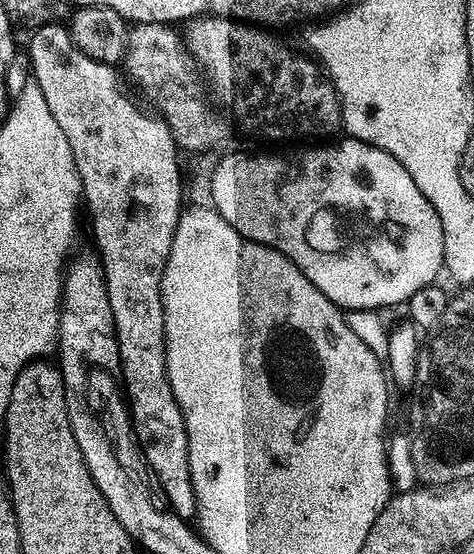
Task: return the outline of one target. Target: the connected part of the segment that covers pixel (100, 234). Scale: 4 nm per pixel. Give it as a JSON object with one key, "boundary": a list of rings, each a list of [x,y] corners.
{"boundary":[[[62,24],[42,25],[40,29],[34,30],[31,37],[31,73],[35,76],[34,84],[41,91],[45,103],[49,103],[49,111],[53,111],[53,119],[61,126],[61,131],[65,139],[69,139],[69,151],[73,151],[75,160],[75,169],[79,172],[79,183],[81,186],[81,197],[91,211],[92,225],[95,227],[95,245],[97,256],[103,266],[103,278],[107,284],[107,294],[109,295],[109,307],[113,311],[113,323],[115,324],[115,338],[119,348],[119,371],[121,374],[121,385],[125,390],[126,400],[129,402],[129,412],[131,423],[135,430],[136,442],[147,461],[148,470],[153,478],[154,484],[161,492],[167,496],[166,504],[170,512],[178,517],[187,519],[195,512],[195,493],[193,492],[193,483],[191,482],[191,472],[189,471],[189,443],[187,442],[187,432],[183,422],[183,412],[177,403],[177,399],[171,390],[171,384],[167,378],[167,340],[165,339],[165,323],[163,322],[163,272],[167,266],[167,260],[173,247],[175,232],[179,226],[179,215],[185,208],[183,202],[183,177],[179,174],[180,150],[177,148],[173,135],[169,127],[158,116],[150,115],[146,117],[125,94],[119,90],[120,74],[114,68],[100,61],[89,59],[73,43],[70,32]]]}

